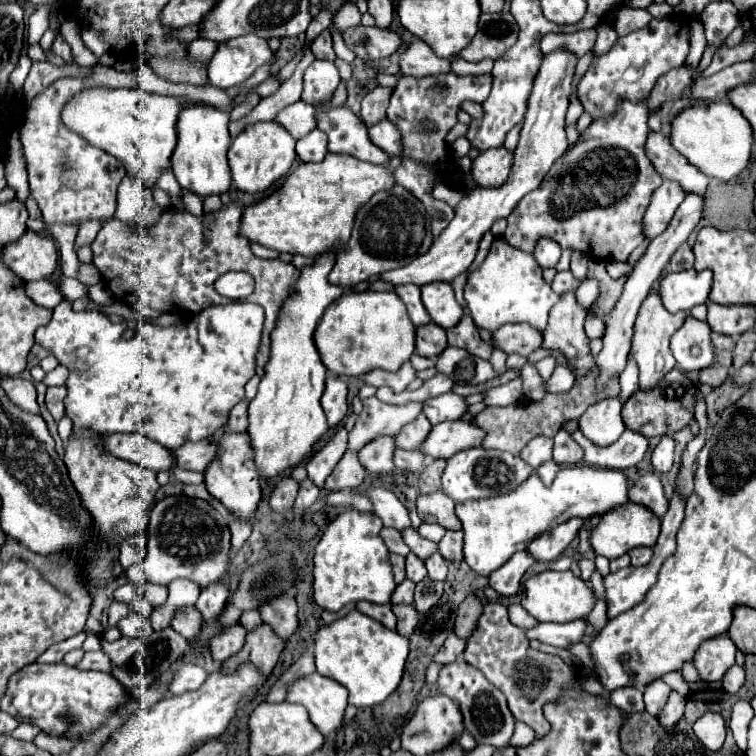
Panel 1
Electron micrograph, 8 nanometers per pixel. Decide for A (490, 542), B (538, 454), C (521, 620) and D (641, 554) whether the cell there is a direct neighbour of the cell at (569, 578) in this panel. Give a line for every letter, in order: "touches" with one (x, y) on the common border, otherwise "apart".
A: apart
B: apart
C: touches (528, 613)
D: apart

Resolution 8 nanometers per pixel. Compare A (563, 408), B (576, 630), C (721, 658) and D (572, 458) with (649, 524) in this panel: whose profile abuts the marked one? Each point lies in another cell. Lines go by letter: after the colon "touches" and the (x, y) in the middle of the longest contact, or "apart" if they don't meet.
A: apart
B: apart
C: apart
D: apart

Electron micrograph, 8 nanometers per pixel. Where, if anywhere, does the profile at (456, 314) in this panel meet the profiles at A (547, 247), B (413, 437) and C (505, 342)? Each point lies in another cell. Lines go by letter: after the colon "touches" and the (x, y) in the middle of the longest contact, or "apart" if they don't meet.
A: apart
B: apart
C: apart

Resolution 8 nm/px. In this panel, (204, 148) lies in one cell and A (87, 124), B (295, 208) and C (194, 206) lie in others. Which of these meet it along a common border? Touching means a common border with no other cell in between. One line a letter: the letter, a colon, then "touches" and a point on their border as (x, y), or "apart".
A: touches (176, 132)
B: apart
C: touches (193, 192)

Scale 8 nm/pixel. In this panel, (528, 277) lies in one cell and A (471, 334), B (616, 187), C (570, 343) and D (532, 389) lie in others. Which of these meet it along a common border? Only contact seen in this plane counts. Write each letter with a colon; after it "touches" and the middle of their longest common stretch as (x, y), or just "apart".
A: touches (473, 319)
B: touches (515, 246)
C: touches (548, 313)
D: apart

